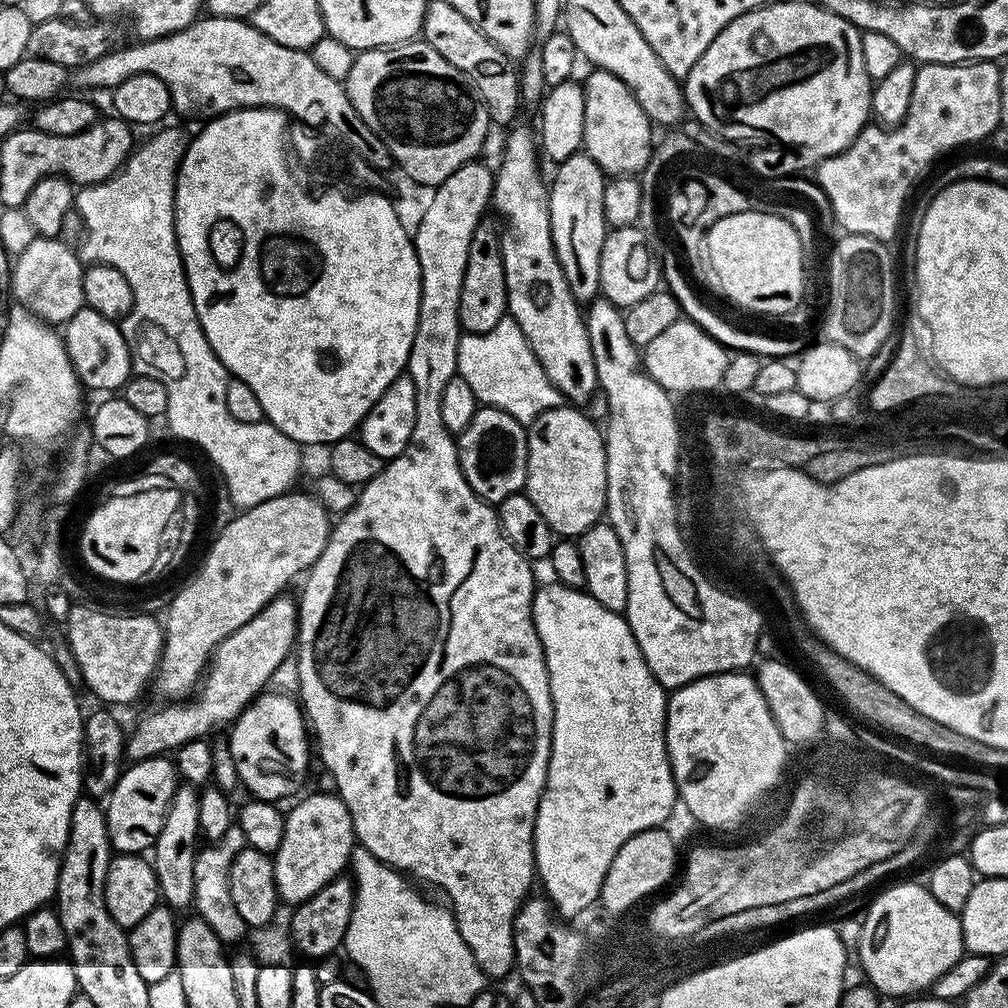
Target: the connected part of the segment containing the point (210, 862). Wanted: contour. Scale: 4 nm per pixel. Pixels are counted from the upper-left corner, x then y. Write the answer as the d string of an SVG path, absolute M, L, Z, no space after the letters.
M238 824L231 825L222 838L211 846L204 847L197 853L194 866L195 898L193 907L197 917L214 930L216 937L226 946L240 941L248 932L247 919L241 912L238 902L230 898L229 870L233 860L243 853L247 840Z

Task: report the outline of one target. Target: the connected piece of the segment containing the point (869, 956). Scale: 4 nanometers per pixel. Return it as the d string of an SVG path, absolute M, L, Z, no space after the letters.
M923 883L920 884L896 884L893 888L888 888L872 905L868 908L868 913L863 913L862 916L864 925L862 926L862 938L860 940L860 963L859 967L864 968L867 983L871 984L881 997L888 998L888 996L896 996L895 998L912 998L917 994L924 994L931 989L934 982L938 982L938 978L942 978L942 974L946 974L946 970L950 970L950 966L954 966L954 962L958 962L966 954L964 946L964 935L962 934L962 926L960 925L960 918L957 913L946 910L946 906L942 906L942 902L934 899L931 892Z

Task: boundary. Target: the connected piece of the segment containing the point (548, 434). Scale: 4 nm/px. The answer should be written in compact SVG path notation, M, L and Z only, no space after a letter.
M557 406L546 410L537 416L536 420L527 425L528 434L528 477L524 483L523 491L530 498L530 502L534 502L534 506L538 506L538 510L542 513L542 518L546 518L546 522L552 527L553 533L560 538L578 538L586 530L590 530L593 526L601 523L602 517L606 512L608 499L606 498L606 450L604 449L604 438L597 421L593 420L587 411L581 410L576 406Z

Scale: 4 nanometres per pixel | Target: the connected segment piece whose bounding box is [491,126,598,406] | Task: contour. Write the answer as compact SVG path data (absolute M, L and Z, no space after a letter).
M520 127L509 131L513 132L504 144L505 160L501 162L500 169L495 169L492 181L491 207L494 212L496 208L495 219L500 229L506 270L507 315L518 322L542 370L546 370L546 378L550 378L565 401L584 406L598 392L594 350L590 346L585 313L566 282L566 274L562 274L562 266L554 250L548 205L549 185L536 161L538 140L533 129L531 132Z

